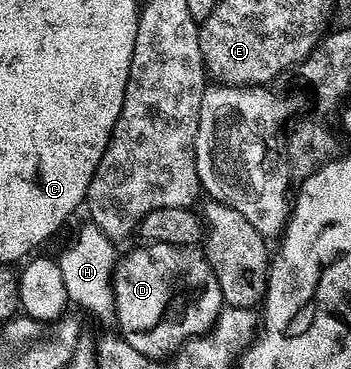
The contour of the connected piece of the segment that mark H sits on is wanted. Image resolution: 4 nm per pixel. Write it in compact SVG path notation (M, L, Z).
M92 222L80 230L77 240L58 259L65 281L68 301L93 314L103 325L118 323L115 309L114 279L119 264L119 252L111 239L104 236Z

